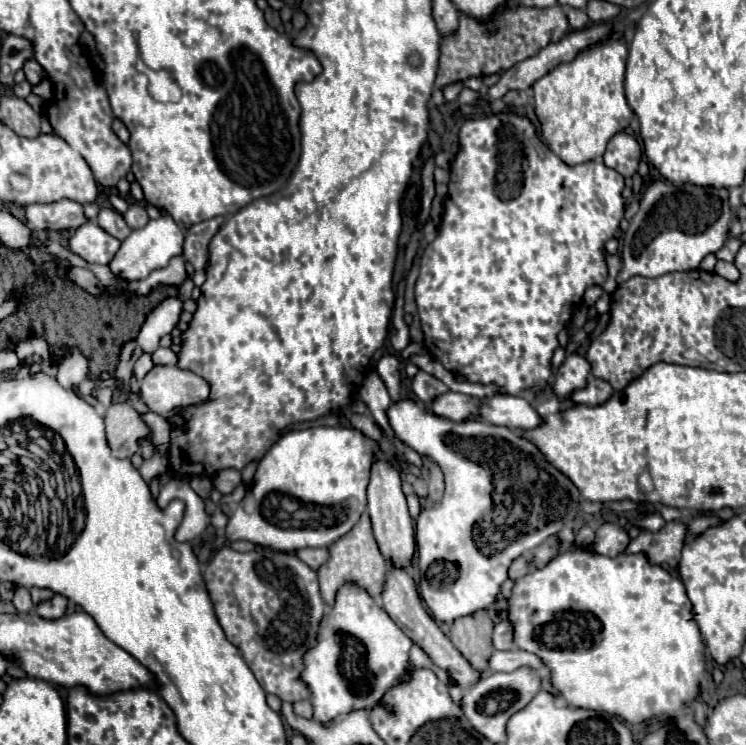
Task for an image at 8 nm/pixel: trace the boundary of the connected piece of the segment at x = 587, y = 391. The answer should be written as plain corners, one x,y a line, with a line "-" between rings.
589,376
589,378
587,378
587,386
575,390
575,392
571,394
571,400
573,400
575,404
597,406
597,404
603,404
611,394
613,394
613,388
611,388
605,380
599,380
599,378
595,378
595,376

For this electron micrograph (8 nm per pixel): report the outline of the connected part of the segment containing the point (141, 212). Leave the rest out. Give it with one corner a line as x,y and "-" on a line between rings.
133,204
125,212
125,220
127,220
127,224
131,228
143,228
143,224
149,222
149,216
147,216
147,212
145,212
145,208
141,204

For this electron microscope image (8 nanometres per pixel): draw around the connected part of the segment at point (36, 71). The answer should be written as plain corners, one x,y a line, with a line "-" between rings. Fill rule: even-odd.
29,60
29,62
25,62
23,72
25,72
25,76
27,76
27,80
29,80
31,86
37,86
41,80
47,78
47,72
41,68
41,64
39,64
37,60

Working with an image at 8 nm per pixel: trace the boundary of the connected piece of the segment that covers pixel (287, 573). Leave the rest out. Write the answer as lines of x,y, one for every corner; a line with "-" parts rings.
223,546
219,552
215,552
215,556
211,558
211,562
205,566
203,570
203,578
205,578
205,584
207,584
207,590
209,590
209,596
213,600
213,606
215,606
215,612
217,612
217,618
219,618
219,624
223,626
227,638
239,648
241,656
245,658
247,666
251,668
251,672
255,674
257,682
261,684
261,688
267,692
267,694
273,694
277,696
279,700
283,702
297,702
297,700
305,700
309,696
305,684
301,684
297,678
299,678
299,672
303,668
303,652
307,648
311,648
311,644
315,644
315,632
317,632
317,626
319,626
319,620
323,618
323,598
319,594
319,584
317,584
317,574
315,570
311,570
307,564
303,564
295,554
285,554
285,552
275,552
275,550
251,550
251,552
235,552
231,550
229,546

